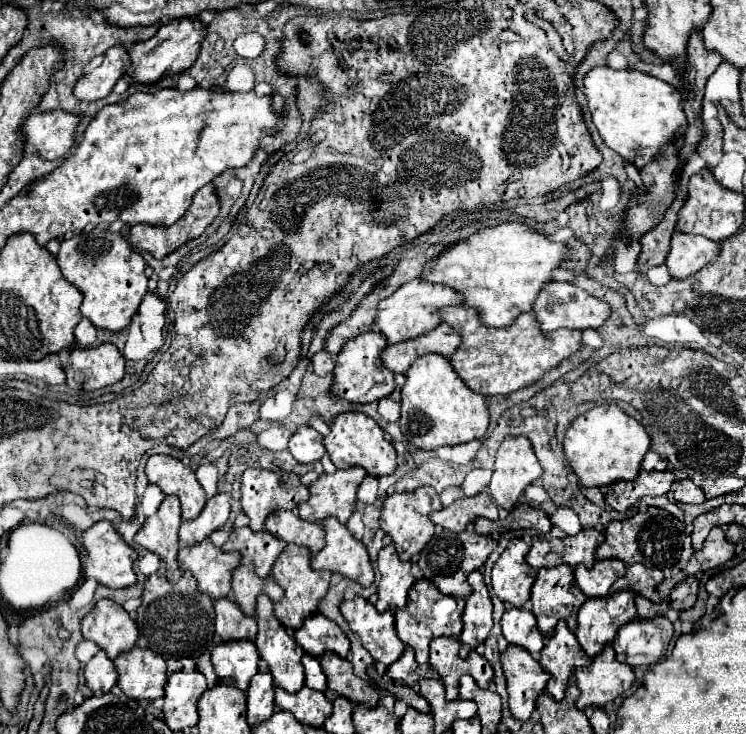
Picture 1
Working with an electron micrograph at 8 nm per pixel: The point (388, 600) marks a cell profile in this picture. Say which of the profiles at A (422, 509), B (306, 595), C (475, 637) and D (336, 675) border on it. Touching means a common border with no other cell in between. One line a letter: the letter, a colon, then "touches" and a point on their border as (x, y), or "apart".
A: touches (398, 554)
B: apart
C: apart
D: apart

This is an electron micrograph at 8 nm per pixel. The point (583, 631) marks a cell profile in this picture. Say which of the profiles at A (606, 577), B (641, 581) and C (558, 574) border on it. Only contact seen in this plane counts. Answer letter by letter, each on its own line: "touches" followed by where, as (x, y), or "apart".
A: touches (598, 596)
B: touches (626, 590)
C: touches (581, 605)

